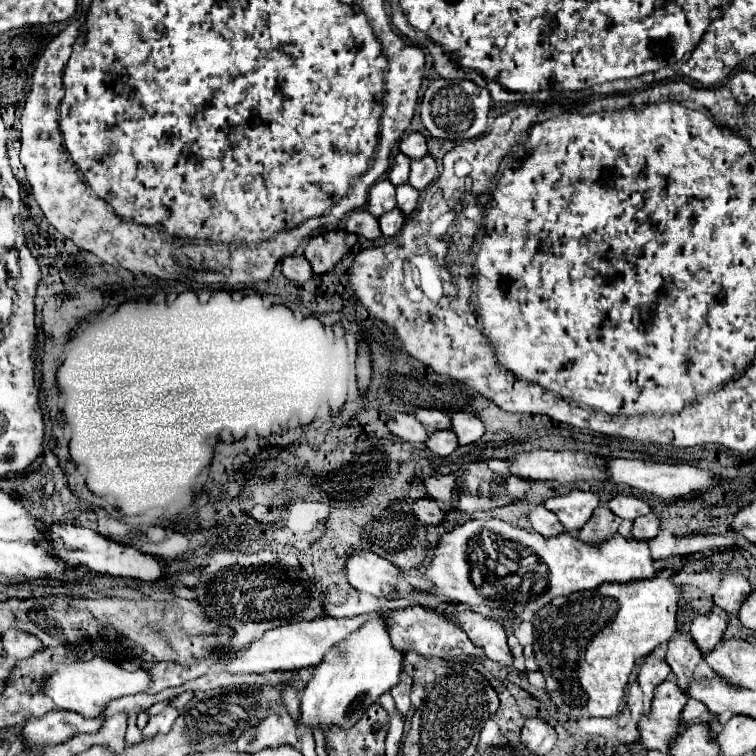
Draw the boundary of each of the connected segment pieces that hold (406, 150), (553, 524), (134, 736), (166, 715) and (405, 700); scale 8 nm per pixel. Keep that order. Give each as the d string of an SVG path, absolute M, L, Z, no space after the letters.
M407 132L399 144L401 152L409 158L423 158L427 154L427 142L425 142L425 136L421 132Z
M537 504L531 508L529 512L529 522L533 526L535 532L539 532L541 536L557 536L561 532L565 532L565 528L561 526L559 518L551 512L547 512L547 508L543 504Z
M137 712L129 714L129 726L127 726L127 736L125 736L127 744L135 744L135 742L141 740L141 730L135 728L135 724L137 724L135 720L137 720Z
M167 706L161 714L151 716L149 724L143 728L143 736L155 736L159 732L169 732L177 716L179 716L179 710L175 706Z
M407 676L395 688L391 688L391 696L395 698L395 704L397 704L397 708L399 708L399 712L401 712L403 718L409 714L409 708L411 708L411 700L409 700L411 686L413 686L413 678Z

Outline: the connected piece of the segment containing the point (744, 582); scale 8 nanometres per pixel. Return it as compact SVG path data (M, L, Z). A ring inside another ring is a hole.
M735 570L735 572L729 572L723 576L721 586L715 592L713 600L725 612L737 614L743 600L749 596L749 592L751 592L751 584L749 584L747 576L743 576L739 570Z

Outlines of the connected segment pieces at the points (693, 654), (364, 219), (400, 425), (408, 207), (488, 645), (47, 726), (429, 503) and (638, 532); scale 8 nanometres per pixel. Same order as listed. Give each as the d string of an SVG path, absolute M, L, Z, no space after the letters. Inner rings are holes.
M679 632L667 642L667 664L675 672L681 690L685 690L693 680L693 670L699 662L701 662L699 646L695 644L695 640L691 640L687 632Z
M361 208L361 210L355 210L349 214L347 232L353 232L357 236L365 236L369 240L375 240L381 236L379 220L375 216L371 216L371 212L367 212L367 208Z
M393 414L385 420L391 434L403 438L405 442L425 442L427 430L425 426L411 414Z
M399 184L397 186L397 208L407 216L417 208L419 192L411 188L411 184Z
M449 606L447 612L469 634L473 644L485 648L485 654L491 660L495 660L507 668L515 668L515 658L507 646L507 636L499 622L487 620L485 616L473 612L473 610L457 612L453 606Z
M51 710L41 718L29 720L23 728L27 748L43 748L47 744L61 744L79 732L97 732L103 718L83 718L67 710Z
M419 498L411 502L411 508L415 512L415 516L423 522L423 524L441 524L445 512L437 506L437 502L433 502L431 498Z
M653 512L647 516L639 516L639 520L635 520L633 524L633 538L637 540L655 538L657 532L659 532L659 518Z

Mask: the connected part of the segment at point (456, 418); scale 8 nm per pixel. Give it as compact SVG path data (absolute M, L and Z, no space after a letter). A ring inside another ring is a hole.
M457 410L457 412L451 412L449 416L451 416L451 430L457 434L459 444L477 442L483 436L485 426L475 414L467 410Z

